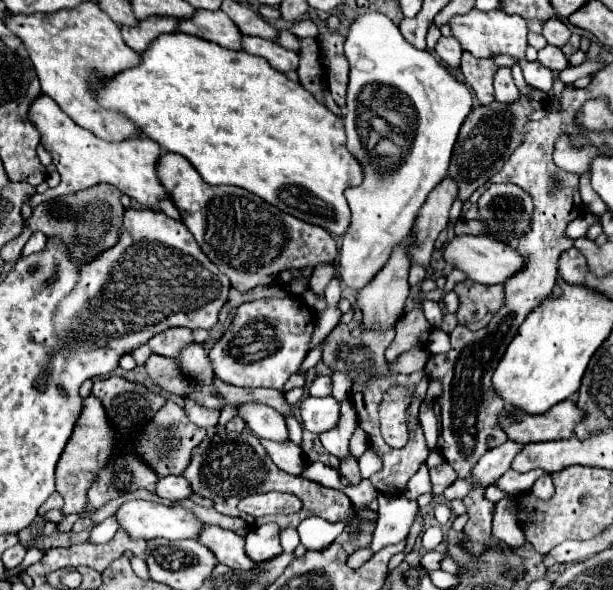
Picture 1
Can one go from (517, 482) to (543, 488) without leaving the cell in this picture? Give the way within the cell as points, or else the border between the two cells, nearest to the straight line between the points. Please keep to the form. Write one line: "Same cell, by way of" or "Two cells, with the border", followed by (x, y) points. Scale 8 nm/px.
Two cells, with the border (531, 491), (531, 488), (533, 487), (533, 484), (537, 481), (537, 478), (540, 478), (543, 474)

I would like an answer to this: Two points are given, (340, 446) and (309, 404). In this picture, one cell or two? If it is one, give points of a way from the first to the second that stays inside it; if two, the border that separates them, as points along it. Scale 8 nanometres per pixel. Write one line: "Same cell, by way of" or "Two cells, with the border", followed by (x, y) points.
Two cells, with the border (318, 435), (322, 434), (323, 432), (327, 432), (327, 430), (330, 430), (332, 427), (334, 427), (335, 424), (337, 424), (339, 417), (339, 401)

